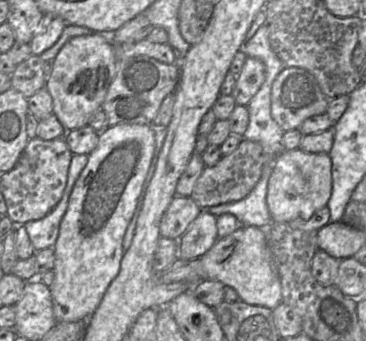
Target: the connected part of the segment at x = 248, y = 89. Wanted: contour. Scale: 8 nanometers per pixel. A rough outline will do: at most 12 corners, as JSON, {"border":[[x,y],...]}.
{"border":[[247,57],[230,95],[246,106],[264,80],[263,62]]}

